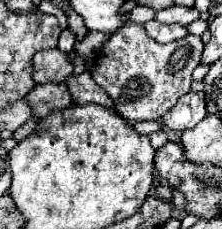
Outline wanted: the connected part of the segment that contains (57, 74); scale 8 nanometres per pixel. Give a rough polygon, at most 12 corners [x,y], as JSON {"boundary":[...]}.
{"boundary":[[59,49],[33,57],[33,81],[63,83],[73,63]]}

